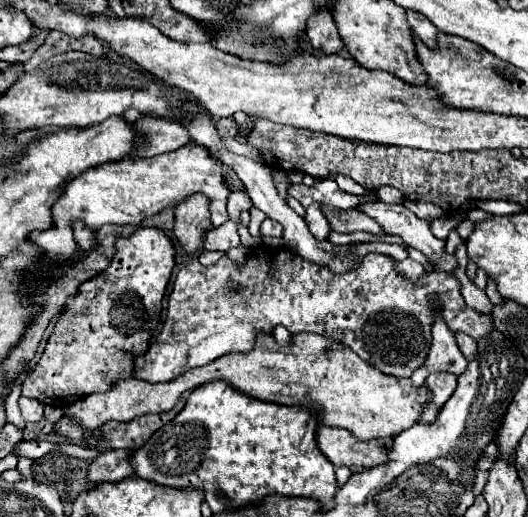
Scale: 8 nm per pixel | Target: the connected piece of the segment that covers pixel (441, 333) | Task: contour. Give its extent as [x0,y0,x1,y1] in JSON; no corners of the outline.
[410,317,468,385]

